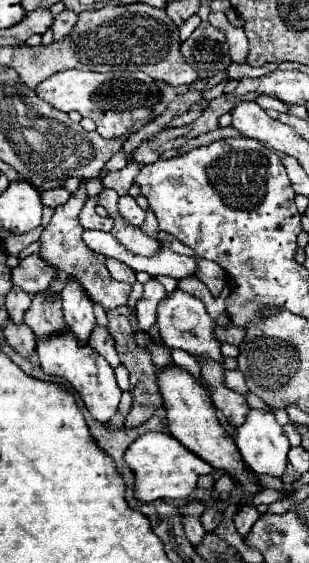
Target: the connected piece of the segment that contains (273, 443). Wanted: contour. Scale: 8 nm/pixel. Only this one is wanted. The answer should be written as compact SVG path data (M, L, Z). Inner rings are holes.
M250 410L246 422L238 428L236 432L236 444L238 450L244 458L244 462L256 472L256 474L268 474L268 476L278 476L282 478L288 466L288 450L290 442L282 432L282 426L276 422L272 412L262 412L262 410Z

